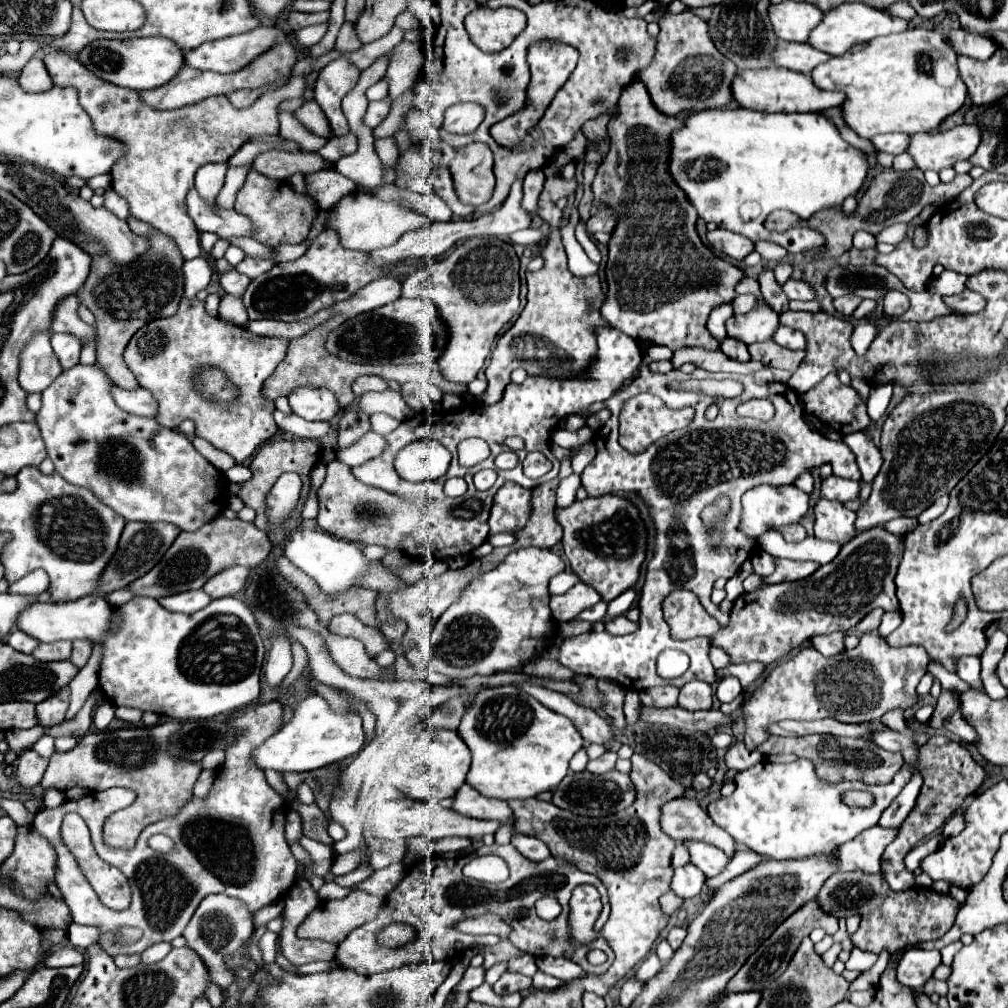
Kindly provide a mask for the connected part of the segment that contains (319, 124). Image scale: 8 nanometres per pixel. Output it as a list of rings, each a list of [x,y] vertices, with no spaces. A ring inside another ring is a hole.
[[[315,99],[305,101],[293,115],[295,115],[295,119],[297,119],[301,125],[305,125],[311,133],[321,135],[321,137],[325,137],[325,139],[331,139],[331,137],[333,137],[333,131],[329,129],[329,121],[327,121],[325,113],[321,111],[321,107],[317,105]]]

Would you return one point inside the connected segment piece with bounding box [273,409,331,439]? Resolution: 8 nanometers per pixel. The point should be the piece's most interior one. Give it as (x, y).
(299, 427)

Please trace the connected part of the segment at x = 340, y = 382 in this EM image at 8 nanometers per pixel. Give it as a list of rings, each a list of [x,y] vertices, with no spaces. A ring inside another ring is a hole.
[[[335,317],[327,325],[321,325],[319,329],[313,329],[311,333],[307,333],[295,341],[289,341],[285,359],[277,365],[275,373],[263,385],[263,397],[269,401],[275,401],[277,397],[287,397],[297,387],[325,387],[337,397],[339,405],[349,407],[349,403],[355,401],[355,395],[351,391],[355,377],[379,375],[383,379],[393,379],[399,385],[413,381],[417,377],[417,365],[361,365],[361,363],[341,361],[339,357],[331,355],[325,349],[325,341],[327,341],[327,335],[331,333],[331,329],[337,329],[341,323],[343,323],[343,317]]]

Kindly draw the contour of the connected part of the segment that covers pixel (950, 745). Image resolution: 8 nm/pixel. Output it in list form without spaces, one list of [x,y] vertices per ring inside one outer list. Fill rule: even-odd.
[[[932,736],[919,753],[919,769],[923,769],[923,789],[917,797],[917,805],[911,815],[903,821],[899,827],[899,837],[885,849],[881,859],[881,871],[885,873],[885,879],[889,881],[891,889],[907,889],[915,885],[915,875],[905,867],[905,855],[923,839],[927,839],[931,833],[935,833],[943,823],[959,809],[963,799],[971,795],[985,779],[985,771],[981,765],[977,765],[971,757],[971,753],[961,747],[959,743],[949,742],[943,736]]]

